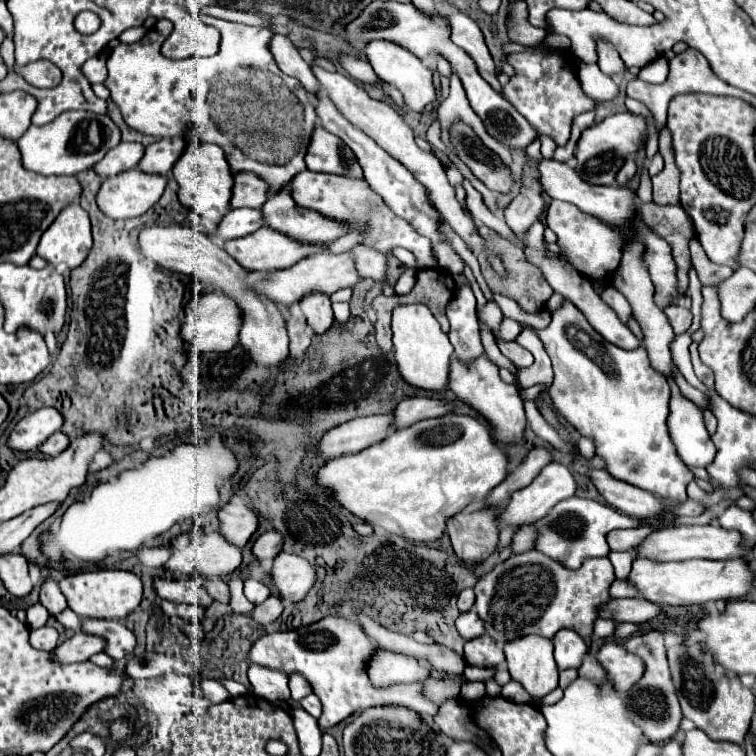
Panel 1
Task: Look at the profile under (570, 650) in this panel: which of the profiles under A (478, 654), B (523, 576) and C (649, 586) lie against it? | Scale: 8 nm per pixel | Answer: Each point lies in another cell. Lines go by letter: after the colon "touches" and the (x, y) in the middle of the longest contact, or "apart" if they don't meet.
A: apart
B: touches (572, 630)
C: apart

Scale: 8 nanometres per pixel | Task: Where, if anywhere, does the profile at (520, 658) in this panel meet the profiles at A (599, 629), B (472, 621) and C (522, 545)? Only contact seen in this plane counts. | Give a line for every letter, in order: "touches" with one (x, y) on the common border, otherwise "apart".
A: apart
B: apart
C: apart

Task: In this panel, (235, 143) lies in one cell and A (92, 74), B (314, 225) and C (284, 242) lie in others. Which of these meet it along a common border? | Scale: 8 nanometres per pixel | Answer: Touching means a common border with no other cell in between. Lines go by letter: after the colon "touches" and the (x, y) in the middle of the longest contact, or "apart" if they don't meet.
A: touches (106, 67)
B: touches (278, 191)
C: apart

